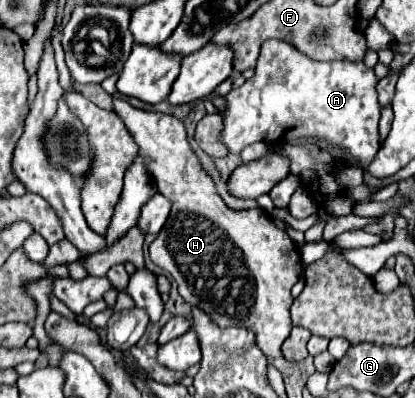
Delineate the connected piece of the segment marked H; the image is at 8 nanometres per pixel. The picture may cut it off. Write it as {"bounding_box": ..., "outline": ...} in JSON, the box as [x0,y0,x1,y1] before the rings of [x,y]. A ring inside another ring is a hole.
{"bounding_box":[113,96,301,358],"outline":[[[113,96],[113,106],[117,116],[123,120],[127,130],[135,138],[139,146],[139,154],[147,158],[149,170],[157,180],[159,192],[173,202],[165,226],[149,246],[151,260],[173,276],[173,280],[179,286],[179,294],[187,304],[207,312],[211,320],[215,320],[215,324],[219,324],[221,328],[241,326],[255,332],[259,350],[267,358],[279,358],[281,344],[287,340],[293,328],[289,316],[289,308],[293,304],[291,286],[299,280],[299,270],[301,270],[297,246],[283,230],[275,226],[275,222],[271,222],[271,216],[265,214],[261,208],[231,210],[229,206],[225,206],[225,202],[215,190],[211,174],[203,168],[201,160],[197,158],[197,154],[187,142],[187,132],[183,122],[167,114],[135,110],[129,102],[115,96]]]}

